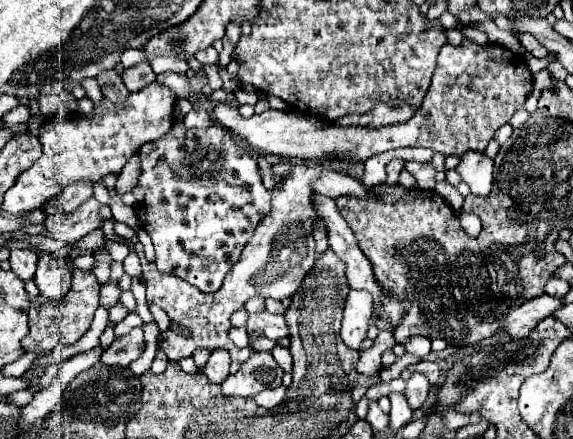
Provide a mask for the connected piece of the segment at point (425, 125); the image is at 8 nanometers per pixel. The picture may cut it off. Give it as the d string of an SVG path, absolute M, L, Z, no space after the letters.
M464 38L460 46L442 46L428 94L416 114L404 124L384 128L338 128L318 118L280 110L266 110L264 114L242 118L238 108L228 106L226 102L216 104L212 118L220 126L242 136L250 146L280 158L316 160L322 158L322 154L354 154L354 158L366 160L374 154L402 146L432 148L444 156L462 156L468 150L484 152L486 144L494 138L494 132L524 106L530 90L532 74L522 56L492 42L480 46Z

